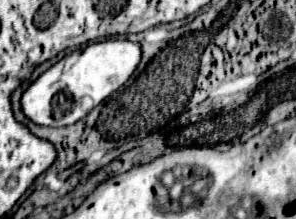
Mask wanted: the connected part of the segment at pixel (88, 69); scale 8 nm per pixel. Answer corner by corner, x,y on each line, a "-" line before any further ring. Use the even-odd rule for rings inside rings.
108,38
102,42
90,42
58,60
24,90
20,98
22,112
28,120
40,126
74,124
128,82
140,62
140,54
140,48
130,40

